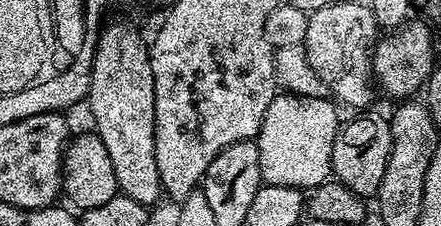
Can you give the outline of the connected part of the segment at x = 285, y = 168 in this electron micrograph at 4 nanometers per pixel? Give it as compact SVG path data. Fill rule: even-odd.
M287 91L277 92L270 107L266 107L260 136L255 138L260 152L260 176L267 184L311 191L333 176L332 148L336 130L342 124L341 118L336 118L335 108L327 96L303 97Z

